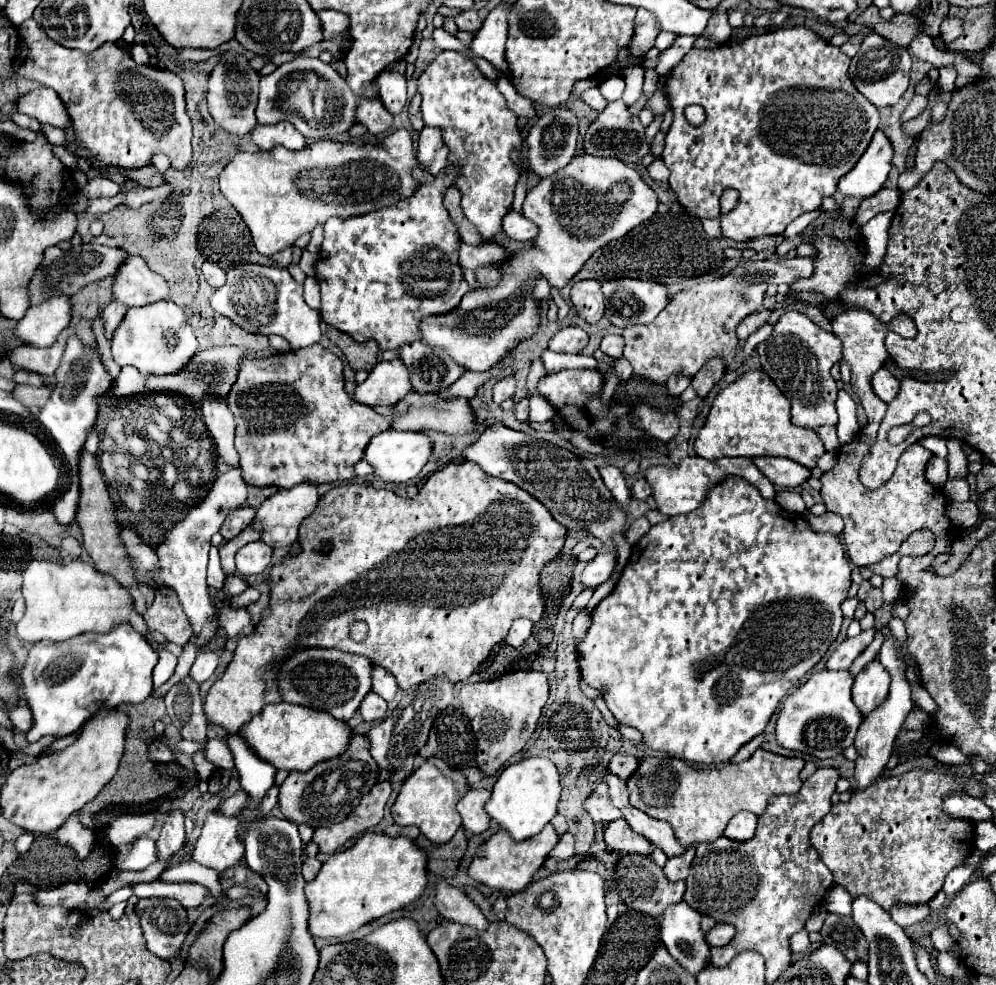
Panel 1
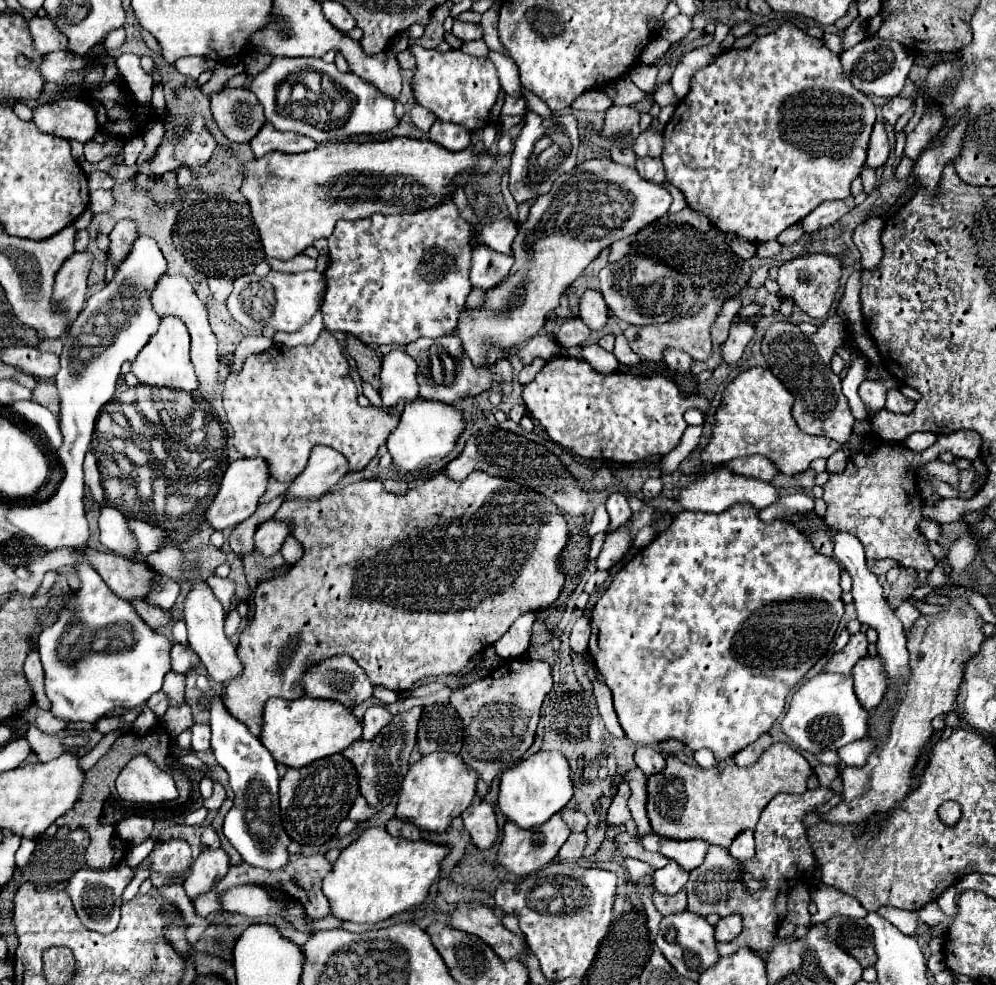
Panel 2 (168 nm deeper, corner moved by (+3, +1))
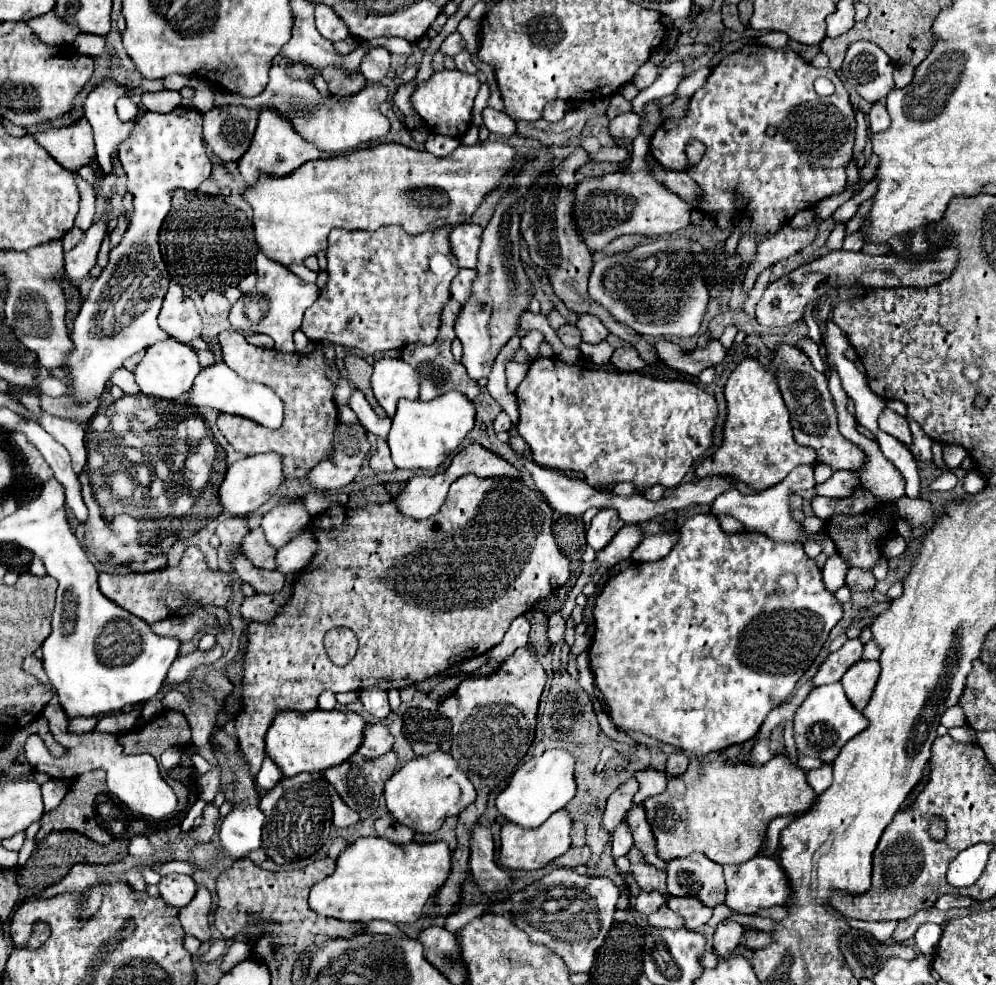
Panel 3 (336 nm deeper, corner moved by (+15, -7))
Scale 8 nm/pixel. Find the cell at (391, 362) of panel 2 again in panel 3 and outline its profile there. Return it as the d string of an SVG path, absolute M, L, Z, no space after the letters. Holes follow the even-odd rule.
M399 358L377 360L373 366L371 386L377 402L389 416L395 416L399 398L419 398L419 376L413 368L409 368L409 364Z

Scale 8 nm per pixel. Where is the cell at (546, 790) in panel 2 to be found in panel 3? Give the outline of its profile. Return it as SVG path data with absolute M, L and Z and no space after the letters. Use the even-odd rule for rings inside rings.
M561 748L545 750L541 756L531 758L525 762L513 778L509 780L509 786L497 796L497 810L509 820L523 828L537 828L541 826L553 812L561 810L577 792L575 784L575 758Z

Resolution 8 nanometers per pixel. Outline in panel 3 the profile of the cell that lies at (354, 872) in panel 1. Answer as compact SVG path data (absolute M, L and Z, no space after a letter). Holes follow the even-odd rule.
M357 838L339 858L333 876L311 888L309 906L321 916L349 922L385 920L413 924L429 900L449 878L451 854L445 842L393 844L385 838Z

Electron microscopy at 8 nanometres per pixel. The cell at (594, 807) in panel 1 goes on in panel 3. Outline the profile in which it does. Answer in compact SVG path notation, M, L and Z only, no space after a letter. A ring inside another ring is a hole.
M627 780L625 784L621 784L621 788L617 788L617 792L613 792L607 800L607 808L603 814L603 826L613 832L619 822L627 816L629 808L631 808L631 798L635 796L639 784L637 780Z

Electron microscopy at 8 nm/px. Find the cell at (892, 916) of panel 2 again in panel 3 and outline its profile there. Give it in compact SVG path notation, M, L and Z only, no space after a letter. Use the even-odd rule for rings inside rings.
M755 856L745 864L739 866L725 866L725 882L727 882L727 898L725 904L739 914L757 914L761 908L771 906L783 906L789 902L789 882L783 874L783 868L777 864L777 860L769 856Z

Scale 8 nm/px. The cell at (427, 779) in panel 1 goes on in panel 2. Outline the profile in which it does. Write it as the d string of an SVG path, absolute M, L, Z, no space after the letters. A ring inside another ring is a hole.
M431 752L415 762L401 784L397 802L397 818L413 822L425 832L445 832L453 818L461 816L475 798L477 772L463 762L461 756L449 752Z

